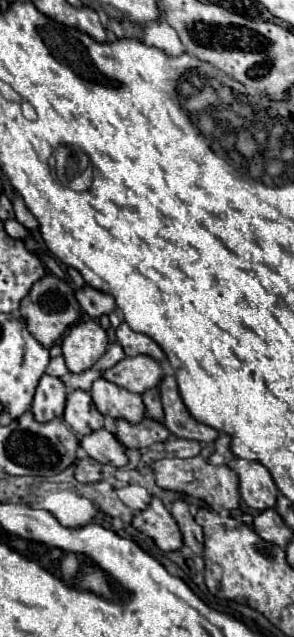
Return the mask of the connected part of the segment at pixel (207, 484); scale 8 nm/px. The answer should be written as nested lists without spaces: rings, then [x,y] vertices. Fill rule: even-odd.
[[[195,456],[195,458],[163,458],[151,464],[155,472],[157,486],[163,490],[173,490],[179,494],[187,494],[193,498],[203,500],[205,504],[211,506],[211,510],[235,510],[239,506],[239,480],[233,470],[227,466],[209,466],[205,458]]]

